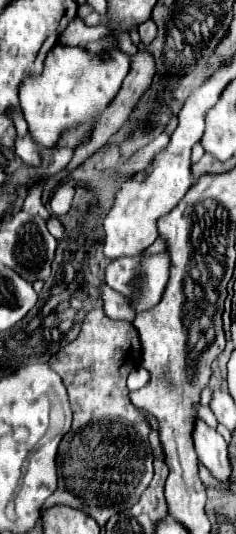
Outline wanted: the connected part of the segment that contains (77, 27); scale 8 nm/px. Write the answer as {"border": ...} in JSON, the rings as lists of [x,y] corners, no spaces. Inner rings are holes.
{"border":[[[76,17],[70,27],[66,27],[58,39],[60,45],[84,45],[88,41],[98,41],[102,39],[106,33],[104,25],[96,25],[96,27],[88,27],[80,17]]]}

